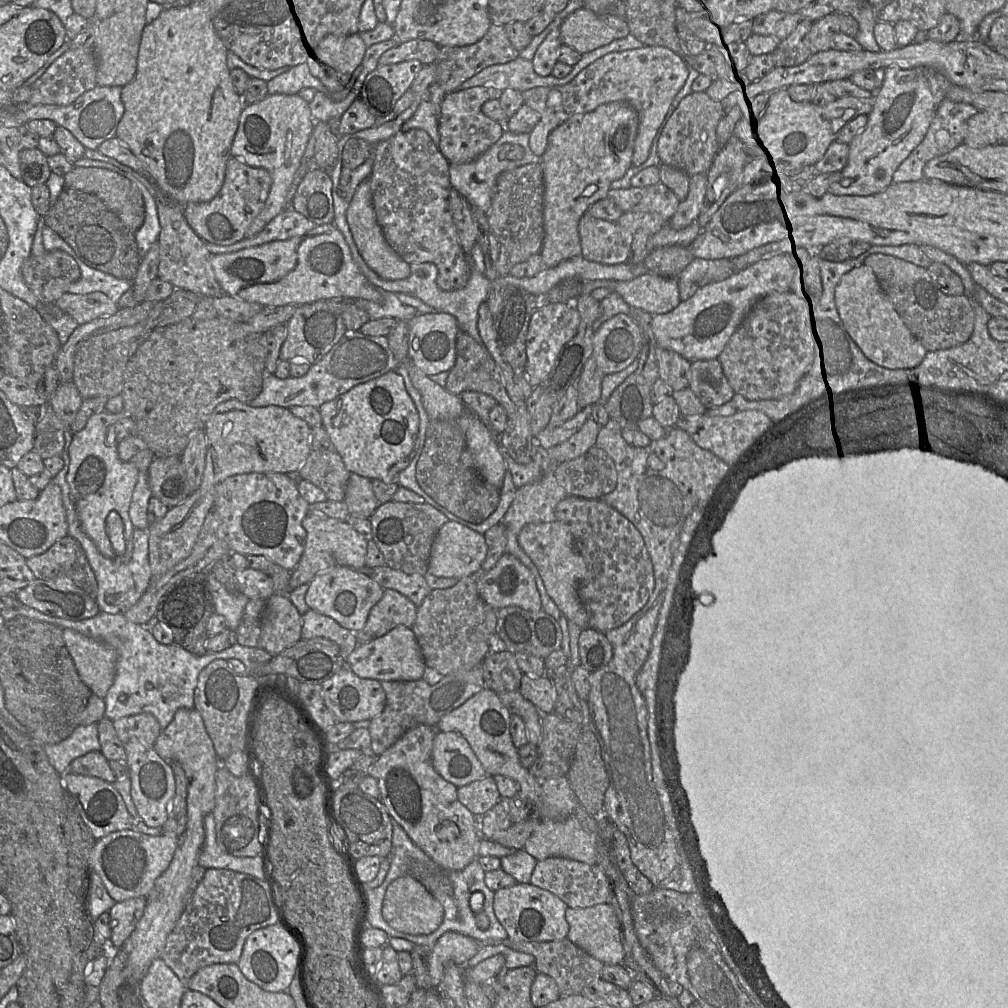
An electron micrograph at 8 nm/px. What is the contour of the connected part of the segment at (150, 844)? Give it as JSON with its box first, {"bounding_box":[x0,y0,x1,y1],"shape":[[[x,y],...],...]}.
{"bounding_box":[91,829,179,902],"shape":[[[135,829],[116,831],[96,840],[91,852],[91,869],[99,875],[108,894],[116,902],[134,897],[145,898],[156,879],[169,866],[179,841],[174,836],[153,836]]]}

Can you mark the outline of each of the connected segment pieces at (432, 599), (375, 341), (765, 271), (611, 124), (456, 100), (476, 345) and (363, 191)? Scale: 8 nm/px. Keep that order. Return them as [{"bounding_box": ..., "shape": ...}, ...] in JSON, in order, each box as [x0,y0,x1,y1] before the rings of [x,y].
[{"bounding_box":[411,523,507,676],"shape":[[[502,523],[491,527],[483,536],[487,555],[480,569],[459,579],[450,588],[431,590],[417,608],[416,620],[411,628],[426,666],[443,676],[457,670],[470,670],[481,664],[490,653],[489,638],[496,633],[497,610],[480,597],[477,586],[480,578],[506,553],[507,538]]]},{"bounding_box":[248,330,398,409],"shape":[[[359,330],[347,331],[320,361],[310,365],[305,375],[279,379],[273,373],[265,373],[260,394],[248,404],[253,407],[313,406],[319,409],[323,403],[346,393],[358,384],[395,370],[398,365],[389,347],[387,336],[367,336]]]},{"bounding_box":[651,256,791,362],"shape":[[[788,256],[759,262],[728,278],[699,287],[695,294],[666,314],[652,316],[651,327],[657,345],[680,354],[689,362],[717,359],[730,337],[754,305],[771,292],[791,287]]]},{"bounding_box":[538,107,637,267],"shape":[[[617,107],[561,127],[547,138],[544,153],[538,161],[542,180],[542,247],[539,255],[546,267],[581,256],[577,222],[594,203],[608,197],[610,185],[630,168],[637,129],[635,112],[629,107]]]},{"bounding_box":[438,87,503,164],"shape":[[[474,87],[446,94],[438,119],[438,148],[450,164],[464,164],[475,160],[502,137],[503,127],[493,123],[482,113],[485,103],[500,102],[501,93],[492,87]]]},{"bounding_box":[444,329,515,417],"shape":[[[460,329],[456,340],[456,362],[449,370],[444,387],[454,395],[465,391],[476,391],[492,396],[506,411],[508,417],[515,413],[515,404],[505,388],[500,368],[482,342],[478,342],[468,333]]]},{"bounding_box":[346,179,410,280],"shape":[[[369,179],[358,186],[347,209],[346,219],[360,255],[379,277],[385,280],[401,280],[410,276],[410,264],[401,259],[389,246],[377,222]]]}]

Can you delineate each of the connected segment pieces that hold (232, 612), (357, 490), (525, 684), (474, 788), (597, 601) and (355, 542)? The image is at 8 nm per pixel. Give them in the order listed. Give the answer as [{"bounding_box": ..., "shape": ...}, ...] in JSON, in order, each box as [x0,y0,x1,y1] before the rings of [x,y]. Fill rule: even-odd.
[{"bounding_box":[206,571,249,631],"shape":[[[211,571],[206,572],[206,582],[212,596],[214,613],[224,616],[228,628],[235,631],[249,598],[242,592],[230,592]]]},{"bounding_box":[343,473,380,518],"shape":[[[355,473],[350,474],[343,502],[350,514],[365,518],[370,518],[380,504],[374,495],[371,480]]]},{"bounding_box":[519,676,556,714],"shape":[[[522,676],[519,691],[521,695],[536,706],[541,714],[554,711],[556,692],[551,679],[547,676]]]},{"bounding_box":[457,776,501,817],"shape":[[[492,776],[457,788],[458,800],[476,817],[483,816],[501,799]]]},{"bounding_box":[555,496,655,634],"shape":[[[567,496],[557,504],[555,515],[557,521],[570,527],[576,549],[587,565],[586,577],[577,591],[589,616],[589,628],[605,634],[624,625],[647,604],[655,587],[652,562],[641,534],[628,519],[601,500]]]},{"bounding_box":[289,511,367,590],"shape":[[[309,511],[303,518],[302,525],[306,531],[306,540],[300,560],[291,571],[289,590],[309,583],[316,574],[335,566],[347,566],[356,570],[367,569],[365,566],[367,540],[345,520],[331,518],[317,511]]]}]

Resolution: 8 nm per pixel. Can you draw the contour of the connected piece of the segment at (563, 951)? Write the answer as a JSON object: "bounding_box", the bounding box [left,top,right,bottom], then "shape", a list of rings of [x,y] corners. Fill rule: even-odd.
{"bounding_box":[501,937,605,996],"shape":[[[508,937],[501,944],[513,950],[533,955],[536,971],[552,977],[562,996],[580,994],[586,985],[601,978],[601,972],[605,965],[602,961],[592,957],[567,938],[549,942],[513,942]]]}

